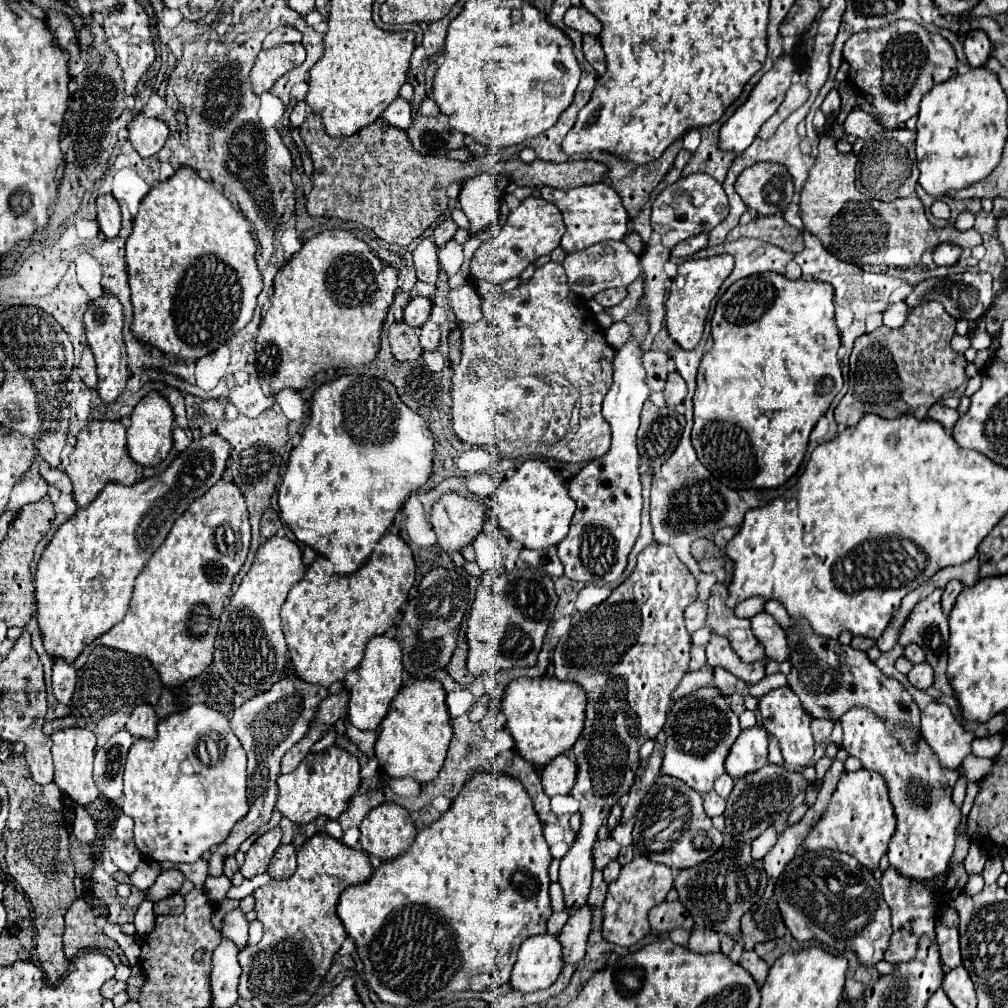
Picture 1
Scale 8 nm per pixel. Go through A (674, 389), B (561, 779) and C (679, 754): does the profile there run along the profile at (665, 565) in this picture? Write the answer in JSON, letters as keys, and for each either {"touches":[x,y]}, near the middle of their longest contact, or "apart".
{"A":"apart","B":{"touches":[576,772]},"C":{"touches":[665,719]}}

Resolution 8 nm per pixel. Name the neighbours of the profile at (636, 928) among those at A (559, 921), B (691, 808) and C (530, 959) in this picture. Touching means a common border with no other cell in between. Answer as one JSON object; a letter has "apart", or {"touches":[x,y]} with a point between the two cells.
{"A":"apart","B":{"touches":[656,862]},"C":"apart"}

